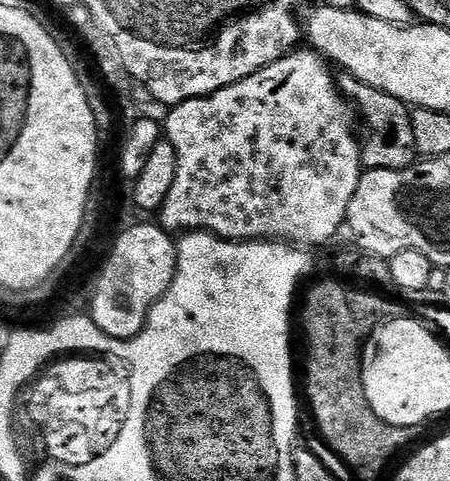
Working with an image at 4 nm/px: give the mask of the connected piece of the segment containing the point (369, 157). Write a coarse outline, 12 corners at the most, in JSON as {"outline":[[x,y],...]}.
{"outline":[[339,78],[364,120],[368,169],[407,169],[418,150],[409,106]]}

